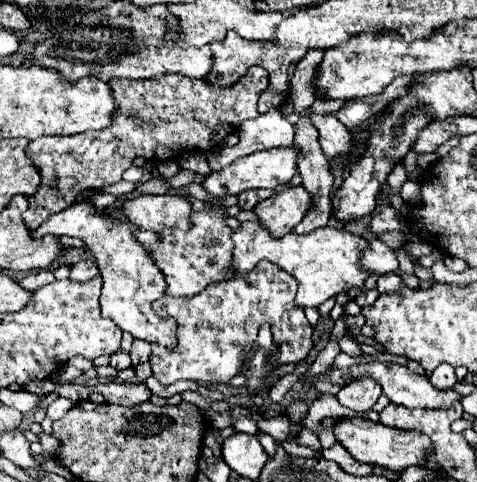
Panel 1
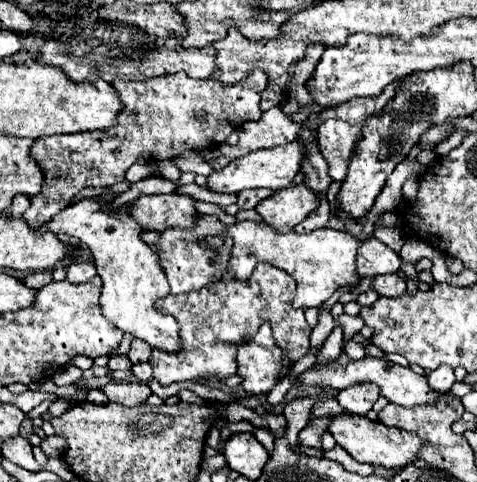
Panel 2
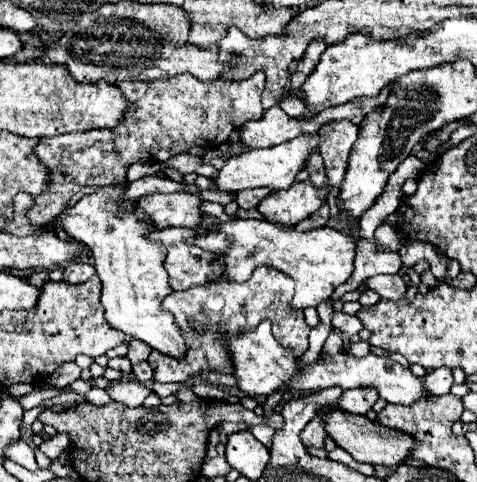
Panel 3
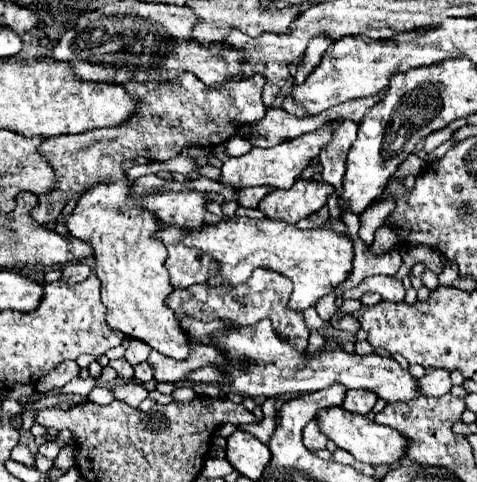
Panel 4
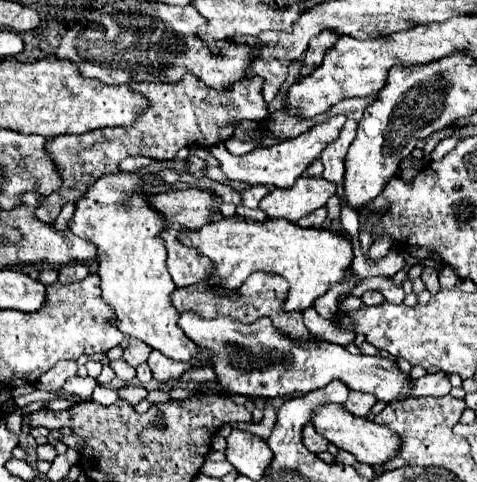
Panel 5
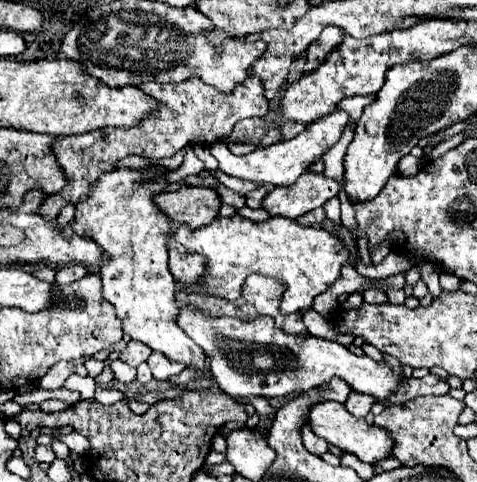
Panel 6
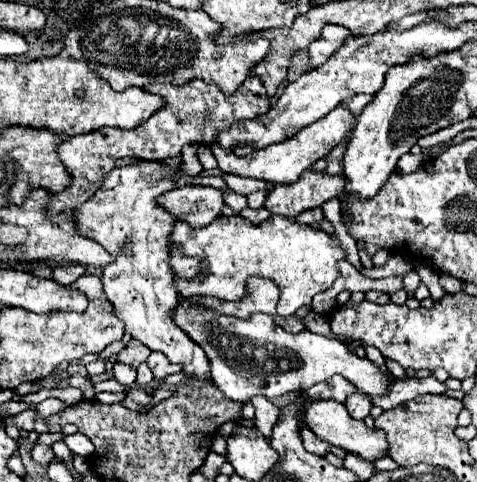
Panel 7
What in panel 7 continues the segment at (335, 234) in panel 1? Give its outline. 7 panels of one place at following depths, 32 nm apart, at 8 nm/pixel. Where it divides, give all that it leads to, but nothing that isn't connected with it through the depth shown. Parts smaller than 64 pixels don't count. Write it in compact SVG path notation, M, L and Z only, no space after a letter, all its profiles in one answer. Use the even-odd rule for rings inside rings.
M240 214L230 218L220 216L208 228L200 230L184 222L174 222L168 246L170 250L180 250L180 254L200 260L196 278L174 276L174 286L180 296L216 296L220 300L236 302L248 296L248 278L260 276L272 280L280 288L280 316L292 316L300 306L310 304L314 294L328 290L338 278L336 262L344 258L338 240L284 216L270 216L270 220L262 224L252 224Z

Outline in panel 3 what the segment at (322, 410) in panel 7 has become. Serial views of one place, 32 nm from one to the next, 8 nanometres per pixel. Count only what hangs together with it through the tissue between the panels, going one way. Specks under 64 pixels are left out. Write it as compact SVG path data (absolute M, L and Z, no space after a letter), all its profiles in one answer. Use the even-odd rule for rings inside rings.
M332 408L322 414L322 422L324 422L324 432L340 448L350 452L354 456L354 460L358 460L358 462L366 462L372 466L376 466L376 464L394 466L394 464L402 464L408 458L408 452L412 452L412 436L404 436L404 432L376 424L366 416L356 416L356 414L344 412L340 408Z

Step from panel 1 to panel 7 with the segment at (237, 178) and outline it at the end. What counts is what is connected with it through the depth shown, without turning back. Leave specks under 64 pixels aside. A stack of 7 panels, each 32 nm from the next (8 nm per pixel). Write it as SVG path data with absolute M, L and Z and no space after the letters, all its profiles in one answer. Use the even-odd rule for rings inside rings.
M338 104L328 116L324 116L324 120L318 120L316 124L310 124L308 128L300 130L290 140L276 142L276 144L270 144L266 148L254 150L254 154L246 156L246 158L238 158L232 152L216 152L216 160L218 160L218 166L224 172L230 172L230 174L260 178L260 180L266 180L270 184L276 184L276 182L288 184L288 182L296 182L298 176L306 168L310 168L316 160L328 156L330 150L336 148L348 136L348 132L354 130L354 126L356 126L356 116L344 104Z

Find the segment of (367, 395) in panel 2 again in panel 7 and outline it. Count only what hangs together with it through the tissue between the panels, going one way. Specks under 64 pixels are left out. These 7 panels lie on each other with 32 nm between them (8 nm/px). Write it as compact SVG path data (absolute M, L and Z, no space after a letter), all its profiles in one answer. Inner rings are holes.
M352 394L352 396L348 396L348 400L346 400L346 410L348 410L348 414L354 418L354 420L364 420L368 414L370 414L370 400L368 400L368 396L364 396L364 394Z

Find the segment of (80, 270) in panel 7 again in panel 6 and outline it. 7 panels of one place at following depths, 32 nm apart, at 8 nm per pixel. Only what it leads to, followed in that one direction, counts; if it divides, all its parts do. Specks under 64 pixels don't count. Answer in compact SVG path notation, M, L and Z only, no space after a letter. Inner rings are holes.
M68 264L68 266L62 266L62 268L56 270L56 284L60 284L60 286L72 284L72 282L76 282L78 278L82 278L86 274L88 274L86 266L82 266L82 264Z

